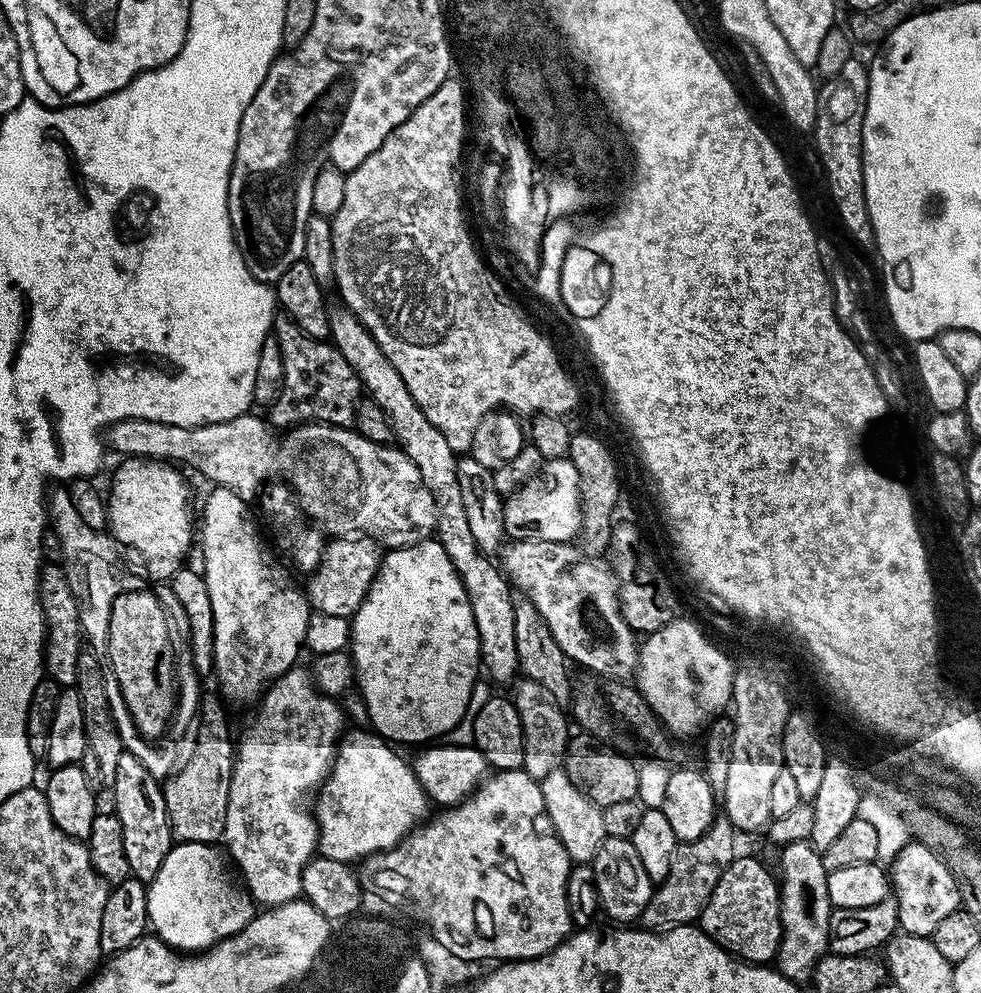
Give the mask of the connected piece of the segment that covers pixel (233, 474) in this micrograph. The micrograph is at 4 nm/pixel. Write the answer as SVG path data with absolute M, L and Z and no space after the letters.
M245 414L233 420L203 424L197 428L174 426L166 422L150 422L146 418L126 418L125 420L119 420L118 422L108 425L106 429L106 444L111 451L113 448L113 450L120 455L120 458L141 456L143 460L167 460L176 466L183 465L185 469L193 468L194 471L201 472L206 479L213 480L211 482L213 485L221 488L229 488L230 491L237 492L245 502L255 501L258 493L265 485L279 478L283 483L287 484L289 488L294 490L294 495L300 507L303 508L305 516L307 516L321 532L332 538L339 538L341 536L366 536L366 530L368 530L368 536L373 536L373 538L378 540L378 534L380 534L381 545L389 546L393 549L405 548L408 544L417 544L418 542L429 539L429 537L435 533L436 507L434 506L434 498L430 494L430 490L426 490L426 486L422 482L422 474L418 474L418 466L414 466L414 462L410 462L410 458L405 452L401 452L399 447L393 446L392 444L370 442L370 438L360 435L359 432L348 426L321 424L319 422L297 424L287 429L287 431L281 435L284 437L282 437L280 441L276 441L277 433L274 431L271 423L269 423L267 419L259 420L258 417L252 415L253 414Z

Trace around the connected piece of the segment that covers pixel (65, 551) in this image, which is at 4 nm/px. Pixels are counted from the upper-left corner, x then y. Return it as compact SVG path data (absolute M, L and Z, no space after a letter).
M53 487L47 502L51 531L55 532L62 542L62 567L70 578L71 589L79 602L80 629L96 660L101 664L105 663L109 618L114 600L128 591L143 589L144 582L126 566L120 556L121 549L107 531L99 532L94 530L94 526L86 526L85 520L78 515L74 502L70 502L67 487Z

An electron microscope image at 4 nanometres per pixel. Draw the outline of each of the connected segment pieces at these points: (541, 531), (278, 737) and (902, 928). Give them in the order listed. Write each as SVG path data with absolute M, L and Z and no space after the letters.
M545 459L540 475L527 480L516 493L504 500L504 530L512 540L563 544L575 541L581 535L581 483L571 460Z
M293 666L265 687L244 737L234 748L222 844L253 901L257 905L264 904L260 906L275 906L301 899L302 870L317 855L320 839L320 829L316 826L310 801L328 777L345 731L344 712L336 705L339 703L333 697L317 692L309 669L300 667Z
M909 842L890 861L890 894L898 906L899 931L909 936L931 937L941 922L961 907L960 891L946 862L942 862L930 846L915 842Z

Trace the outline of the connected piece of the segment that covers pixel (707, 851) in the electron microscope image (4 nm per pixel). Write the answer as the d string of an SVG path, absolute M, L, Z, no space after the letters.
M720 814L702 838L677 843L676 853L670 862L670 874L666 874L666 878L653 887L652 897L650 902L646 902L646 910L642 910L639 923L648 930L696 924L714 894L714 886L718 886L722 874L738 855L736 836L737 828L728 821L727 816Z

